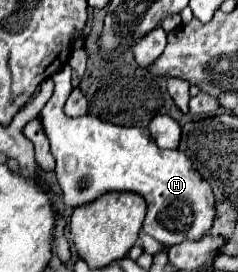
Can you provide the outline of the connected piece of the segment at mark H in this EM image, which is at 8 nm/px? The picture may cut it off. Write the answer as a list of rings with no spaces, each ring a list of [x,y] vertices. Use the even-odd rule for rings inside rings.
[[[68,64],[52,76],[55,84],[52,98],[46,102],[46,106],[40,112],[40,124],[44,124],[44,134],[50,142],[50,152],[56,158],[56,178],[62,190],[64,204],[70,208],[86,206],[106,192],[134,192],[134,194],[140,194],[148,204],[148,212],[142,224],[142,230],[146,234],[150,234],[152,238],[156,238],[158,242],[166,246],[174,246],[182,242],[184,238],[200,240],[212,228],[212,222],[216,216],[216,204],[214,204],[214,194],[212,194],[210,184],[198,174],[190,158],[180,150],[160,150],[152,142],[148,127],[126,128],[126,126],[110,124],[89,114],[79,118],[66,116],[62,108],[73,90],[71,77],[72,68]]]

